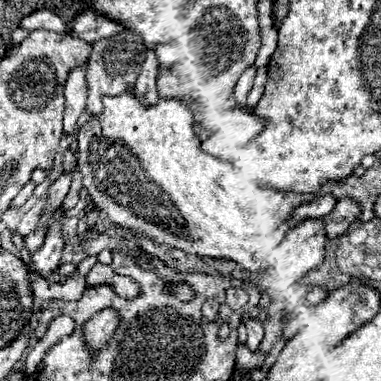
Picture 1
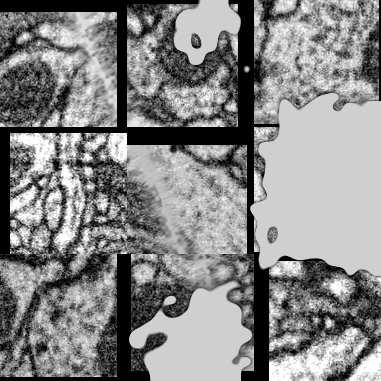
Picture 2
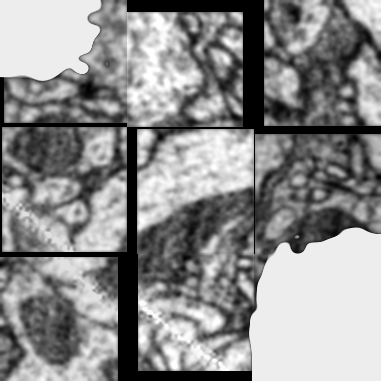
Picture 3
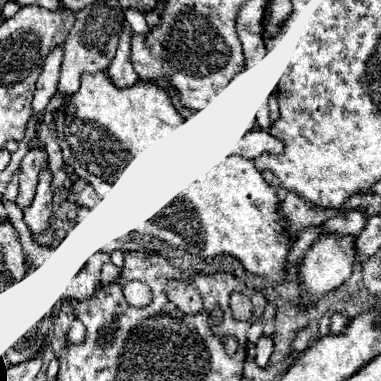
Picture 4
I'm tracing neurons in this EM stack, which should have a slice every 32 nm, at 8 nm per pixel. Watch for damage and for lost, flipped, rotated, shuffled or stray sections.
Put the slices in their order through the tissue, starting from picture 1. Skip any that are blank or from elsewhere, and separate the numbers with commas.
1, 4, 3, 2

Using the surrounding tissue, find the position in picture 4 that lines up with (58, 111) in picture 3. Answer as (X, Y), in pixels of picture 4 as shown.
(231, 52)

